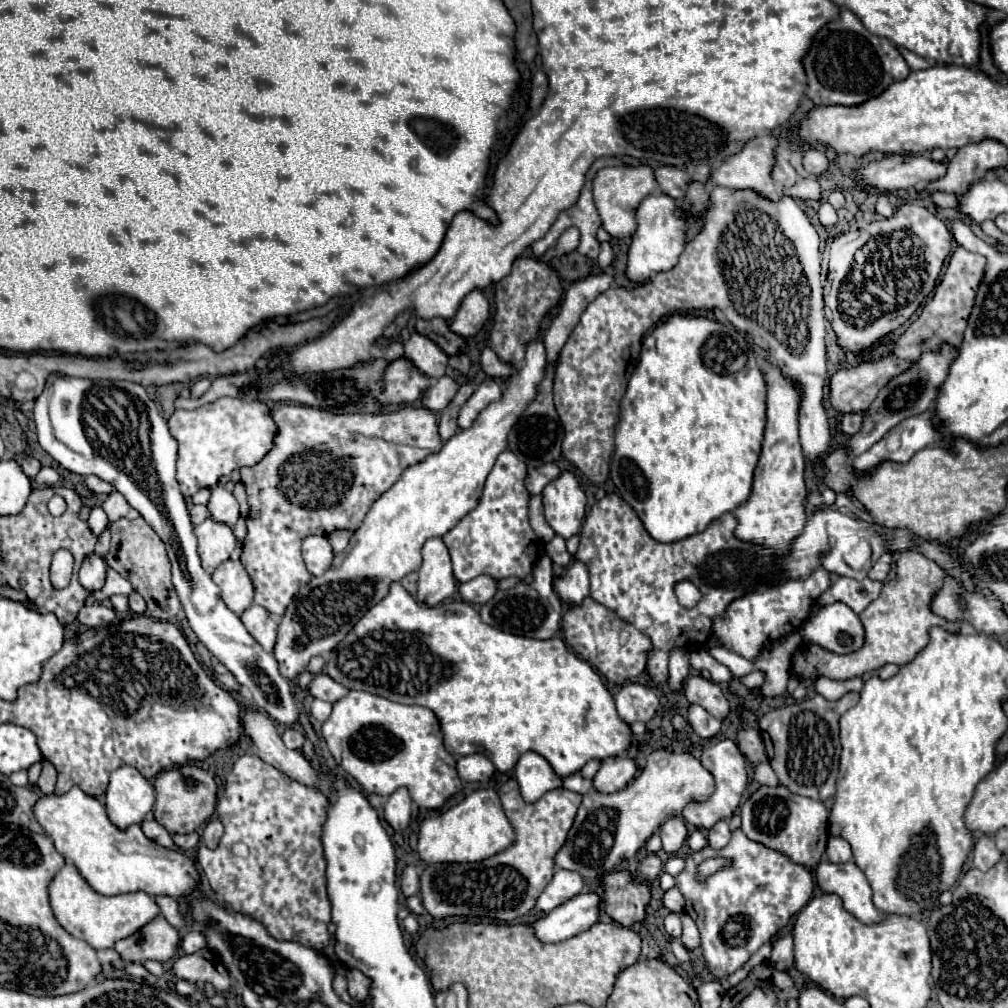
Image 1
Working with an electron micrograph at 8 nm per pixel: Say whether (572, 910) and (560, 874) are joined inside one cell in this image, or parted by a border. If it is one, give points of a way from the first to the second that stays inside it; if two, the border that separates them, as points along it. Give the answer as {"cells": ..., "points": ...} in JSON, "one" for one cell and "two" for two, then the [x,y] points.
{"cells":"two","points":[[537,915],[549,913],[555,907],[582,894]]}

